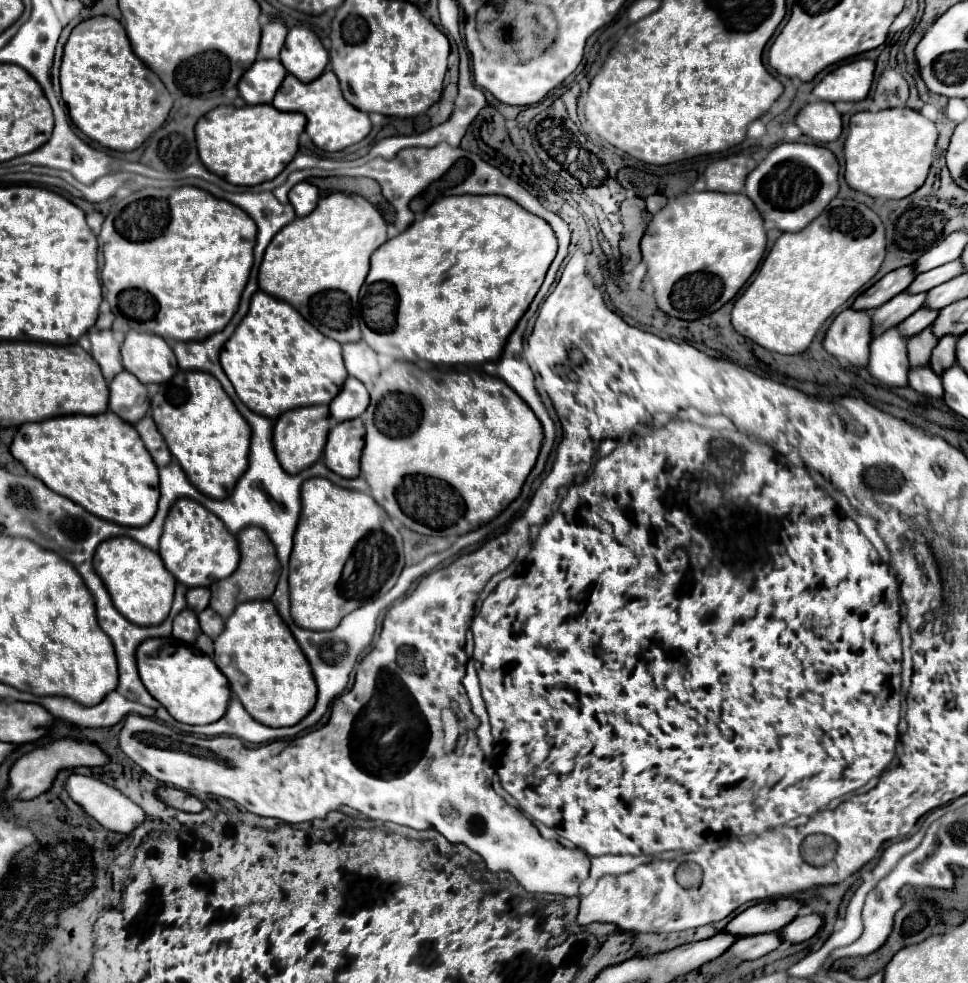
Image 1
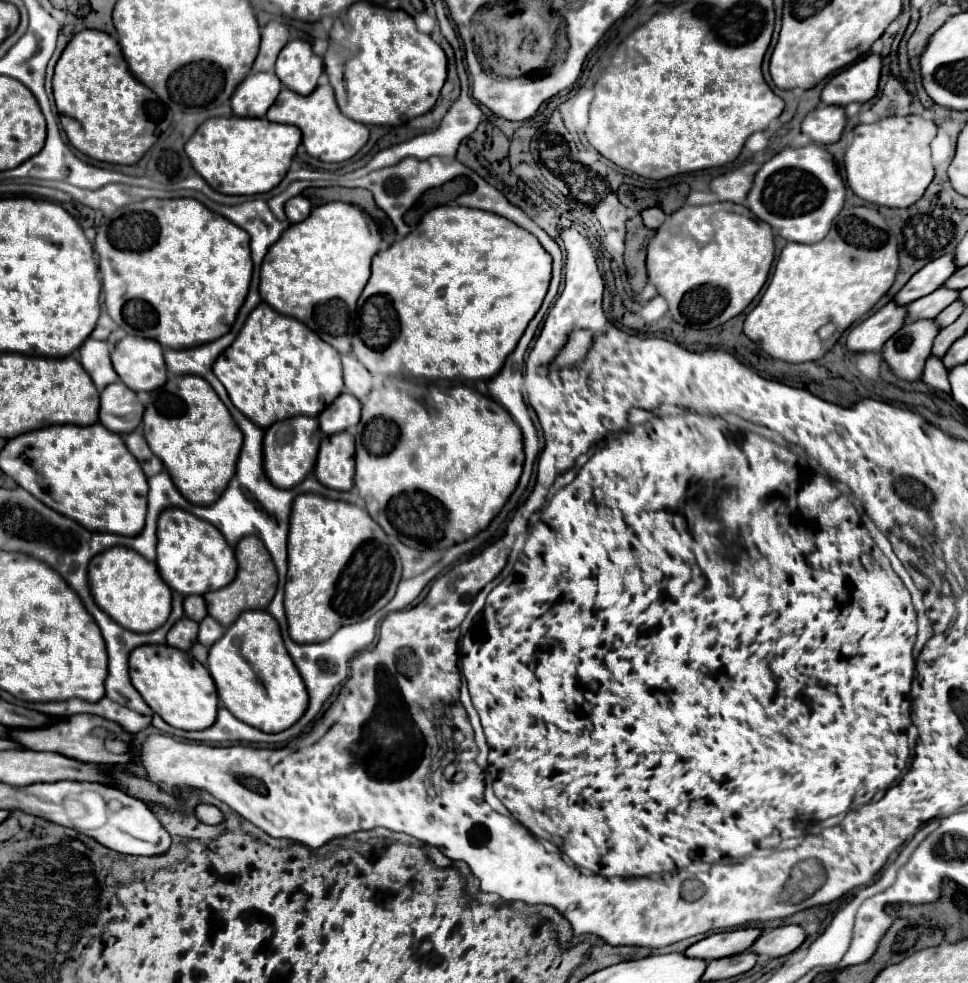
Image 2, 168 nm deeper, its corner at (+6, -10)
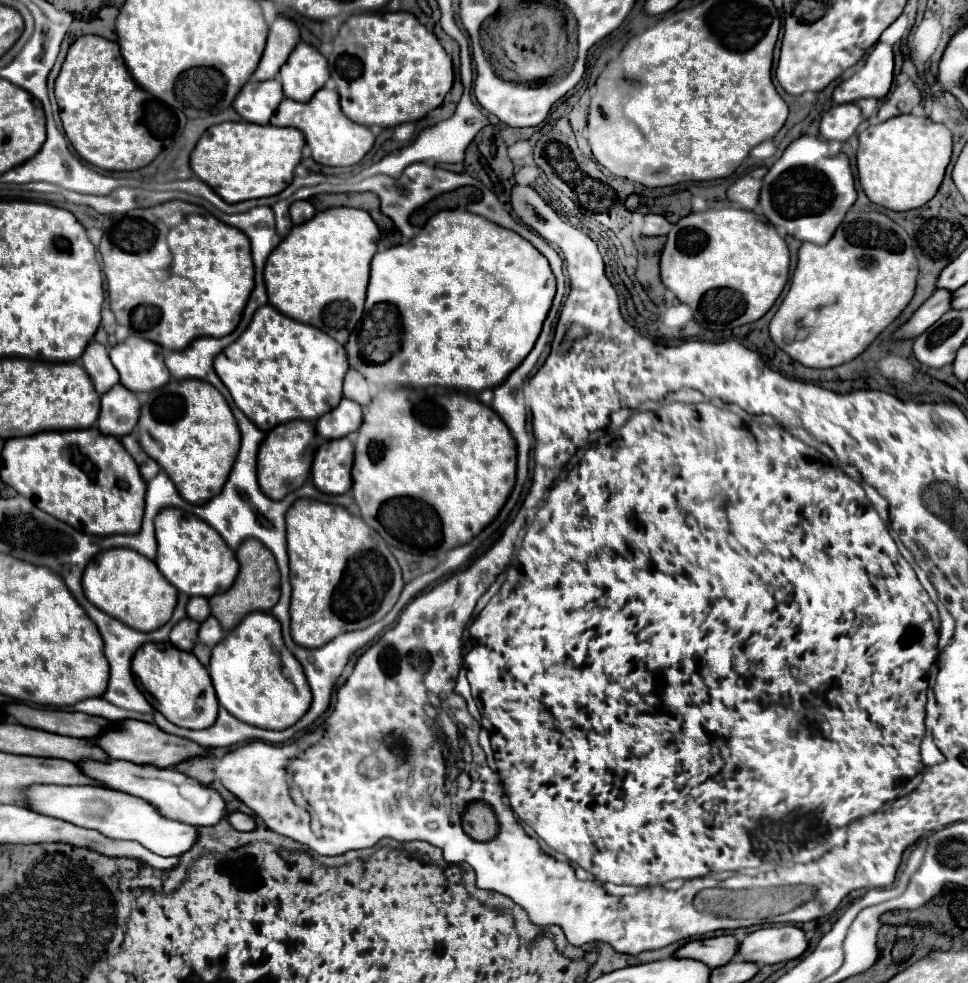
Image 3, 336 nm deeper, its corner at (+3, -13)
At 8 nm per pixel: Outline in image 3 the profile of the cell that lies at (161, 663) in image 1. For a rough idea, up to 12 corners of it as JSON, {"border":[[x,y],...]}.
{"border":[[171,642],[143,644],[131,670],[173,724],[217,720],[209,672]]}

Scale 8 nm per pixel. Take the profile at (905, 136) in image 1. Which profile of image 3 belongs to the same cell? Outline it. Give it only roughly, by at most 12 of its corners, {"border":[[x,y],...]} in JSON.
{"border":[[903,114],[859,132],[859,184],[877,206],[921,208],[951,132]]}

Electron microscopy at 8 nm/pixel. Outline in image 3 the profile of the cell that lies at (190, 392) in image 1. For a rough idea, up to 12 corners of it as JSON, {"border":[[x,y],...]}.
{"border":[[201,380],[151,392],[141,448],[205,504],[241,448],[225,398]]}

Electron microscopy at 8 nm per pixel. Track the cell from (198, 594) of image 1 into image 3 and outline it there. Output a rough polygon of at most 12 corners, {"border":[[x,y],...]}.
{"border":[[191,598],[187,616],[203,622],[211,614],[207,598]]}

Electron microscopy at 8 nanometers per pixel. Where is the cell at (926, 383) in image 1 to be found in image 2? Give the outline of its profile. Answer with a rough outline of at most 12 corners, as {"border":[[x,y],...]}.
{"border":[[930,357],[922,375],[930,387],[950,393],[948,369]]}

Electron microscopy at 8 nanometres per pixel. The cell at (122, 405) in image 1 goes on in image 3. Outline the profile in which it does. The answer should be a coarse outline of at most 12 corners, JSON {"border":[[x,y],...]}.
{"border":[[115,384],[101,398],[97,428],[123,438],[139,422],[135,392]]}

